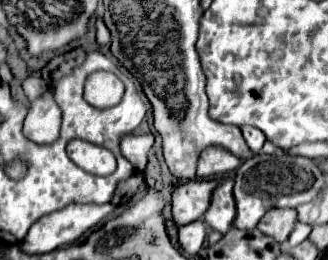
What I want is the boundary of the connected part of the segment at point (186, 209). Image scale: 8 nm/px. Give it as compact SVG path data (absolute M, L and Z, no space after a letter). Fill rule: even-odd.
M194 179L194 181L178 185L172 193L174 225L180 227L200 219L210 205L210 197L216 185L218 183L212 179Z

